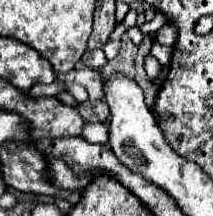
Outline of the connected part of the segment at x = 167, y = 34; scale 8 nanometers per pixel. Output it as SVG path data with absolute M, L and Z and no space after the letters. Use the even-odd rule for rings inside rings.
M166 23L164 27L160 27L160 29L154 33L154 39L156 39L156 41L160 41L162 45L170 45L170 47L176 43L176 37L178 37L176 27L170 25L170 23Z

